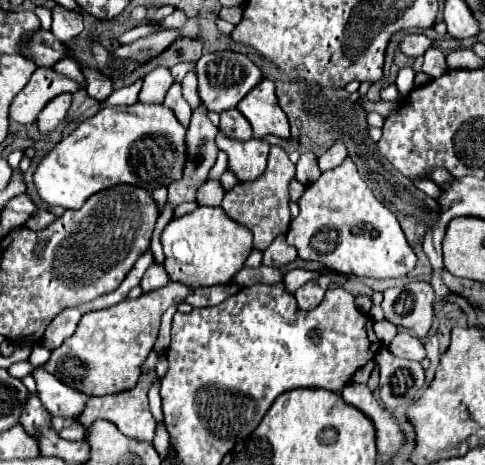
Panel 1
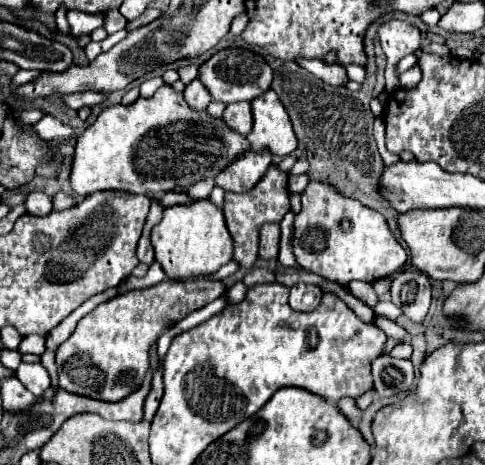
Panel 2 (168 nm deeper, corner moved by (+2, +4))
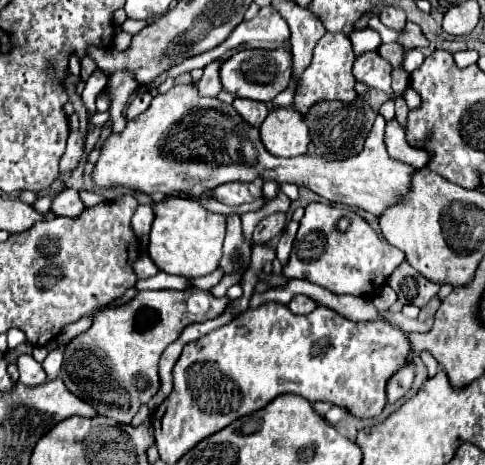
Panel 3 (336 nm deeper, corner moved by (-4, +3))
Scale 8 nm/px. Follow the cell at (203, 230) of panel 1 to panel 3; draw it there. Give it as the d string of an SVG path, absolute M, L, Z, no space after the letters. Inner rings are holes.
M164 199L154 205L154 223L150 231L148 255L154 265L170 275L202 277L218 269L222 243L226 235L226 217L208 211L198 201Z

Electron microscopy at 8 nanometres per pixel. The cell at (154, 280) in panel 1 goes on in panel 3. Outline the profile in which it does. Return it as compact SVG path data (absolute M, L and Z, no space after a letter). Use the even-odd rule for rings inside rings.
M140 255L138 261L134 263L134 273L138 279L148 279L148 277L154 277L158 273L158 267L154 267L154 263L148 255Z

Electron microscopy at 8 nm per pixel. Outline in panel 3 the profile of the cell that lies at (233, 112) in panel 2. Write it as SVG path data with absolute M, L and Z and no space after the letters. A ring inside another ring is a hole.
M234 99L232 105L242 115L242 119L246 119L252 127L260 127L268 115L266 103L258 103L258 101L250 101L250 99Z

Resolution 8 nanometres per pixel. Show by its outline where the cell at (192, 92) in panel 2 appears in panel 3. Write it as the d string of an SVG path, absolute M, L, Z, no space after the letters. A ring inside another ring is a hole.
M212 61L210 65L204 67L202 79L196 81L196 87L198 87L200 95L216 97L216 95L222 91L222 83L220 83L220 65L222 65L222 61Z

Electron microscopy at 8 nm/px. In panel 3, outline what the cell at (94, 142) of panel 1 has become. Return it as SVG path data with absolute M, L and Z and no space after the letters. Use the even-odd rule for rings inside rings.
M176 83L168 93L156 95L142 115L130 119L124 133L112 133L106 139L92 181L98 187L124 185L142 193L170 193L176 189L190 189L196 183L214 189L222 183L250 183L262 177L278 185L294 183L298 187L308 187L332 203L380 215L410 189L410 177L414 173L410 165L388 157L384 145L385 126L384 117L378 113L364 151L346 161L314 155L284 159L264 149L258 129L248 125L232 105L222 103L218 97L202 97L194 83Z

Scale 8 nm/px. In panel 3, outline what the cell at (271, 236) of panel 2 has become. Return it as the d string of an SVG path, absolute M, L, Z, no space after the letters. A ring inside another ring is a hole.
M272 213L268 217L264 217L256 229L254 229L254 243L270 243L274 237L278 237L282 233L286 225L286 213Z

